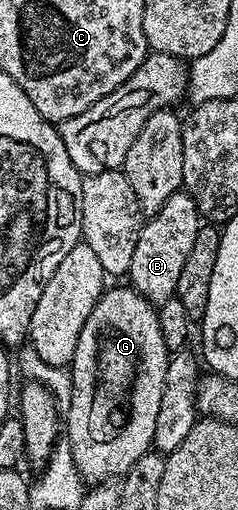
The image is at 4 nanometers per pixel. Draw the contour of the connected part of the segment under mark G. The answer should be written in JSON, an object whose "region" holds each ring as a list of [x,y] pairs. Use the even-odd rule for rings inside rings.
{"region":[[[133,285],[114,286],[103,289],[98,297],[92,316],[76,340],[74,361],[68,367],[70,376],[70,442],[74,462],[86,480],[109,480],[126,474],[140,456],[151,453],[156,432],[156,418],[160,416],[162,389],[172,353],[166,344],[166,333],[162,330],[162,319],[155,303],[139,294]]]}

